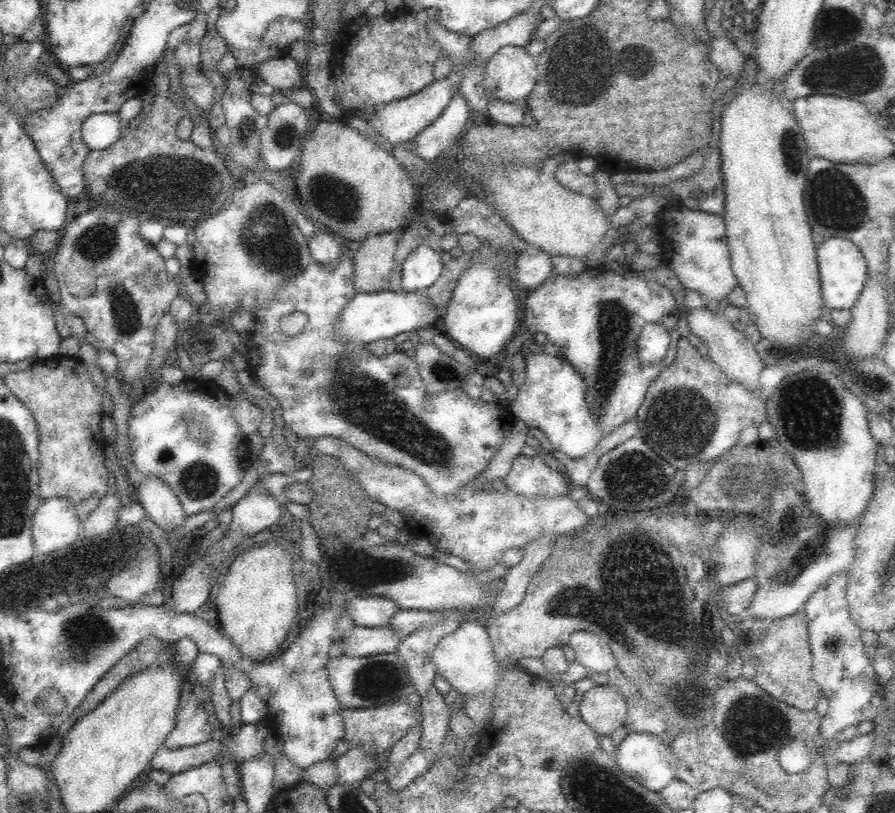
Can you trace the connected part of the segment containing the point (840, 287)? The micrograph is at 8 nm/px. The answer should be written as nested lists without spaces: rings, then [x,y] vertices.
[[[830,238],[816,246],[820,281],[822,284],[822,298],[827,311],[854,308],[856,300],[860,298],[869,280],[868,265],[860,247],[850,239]]]

